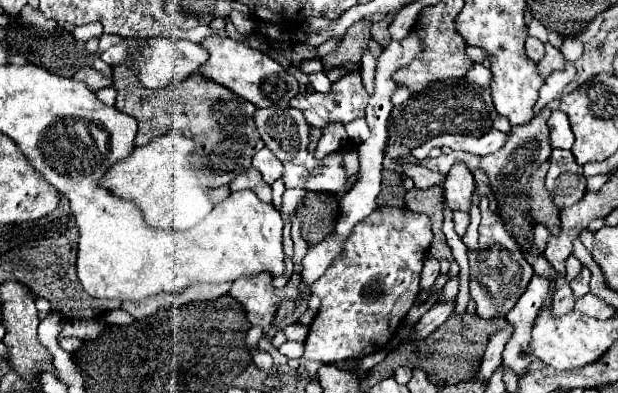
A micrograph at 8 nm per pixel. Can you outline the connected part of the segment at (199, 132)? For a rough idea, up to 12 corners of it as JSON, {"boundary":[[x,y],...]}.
{"boundary":[[113,66],[115,108],[145,146],[177,128],[209,188],[263,148],[257,108],[199,72],[151,90]]}

